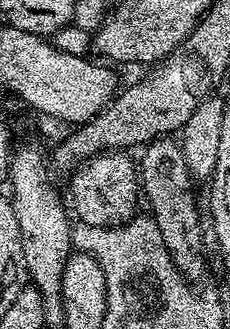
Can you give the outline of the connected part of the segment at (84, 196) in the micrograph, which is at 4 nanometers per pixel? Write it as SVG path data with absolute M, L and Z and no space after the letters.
M105 151L89 157L83 165L71 174L72 205L81 222L92 224L94 227L125 225L137 216L136 204L142 201L142 186L138 176L138 165L132 161L127 152Z

